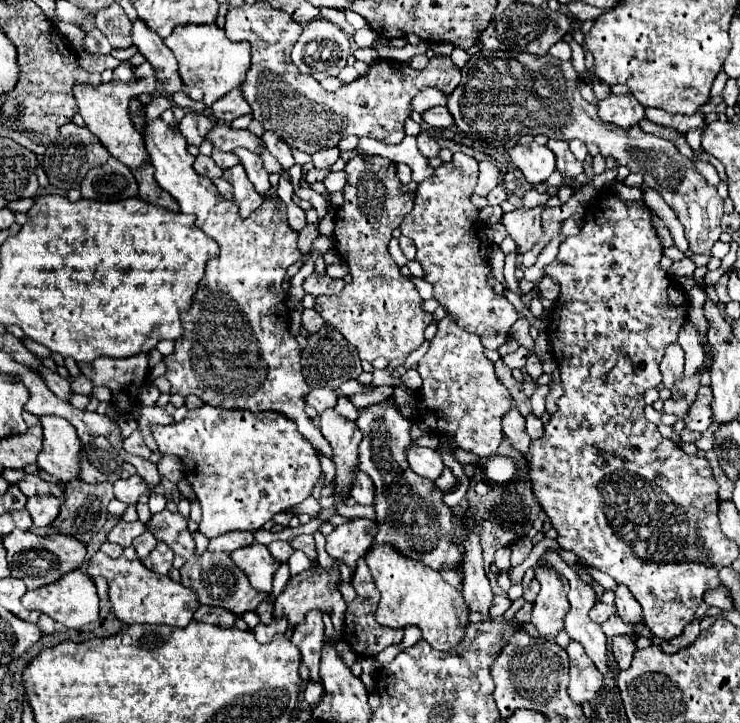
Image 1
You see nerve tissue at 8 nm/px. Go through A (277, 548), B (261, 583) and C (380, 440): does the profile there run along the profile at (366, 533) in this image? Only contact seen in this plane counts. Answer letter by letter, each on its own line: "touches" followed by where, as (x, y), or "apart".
A: apart
B: apart
C: touches (376, 534)

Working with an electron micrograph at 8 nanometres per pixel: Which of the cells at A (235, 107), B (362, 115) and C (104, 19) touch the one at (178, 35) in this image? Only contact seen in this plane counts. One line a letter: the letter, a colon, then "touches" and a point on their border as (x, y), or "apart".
A: touches (223, 95)
B: touches (250, 53)
C: apart

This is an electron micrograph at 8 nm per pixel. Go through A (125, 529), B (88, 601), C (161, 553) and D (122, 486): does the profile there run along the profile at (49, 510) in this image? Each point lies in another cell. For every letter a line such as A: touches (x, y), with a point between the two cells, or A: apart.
A: apart
B: apart
C: apart
D: apart

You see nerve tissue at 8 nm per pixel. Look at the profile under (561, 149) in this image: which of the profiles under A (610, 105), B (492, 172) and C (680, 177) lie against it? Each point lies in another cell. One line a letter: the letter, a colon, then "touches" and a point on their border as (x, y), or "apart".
A: apart
B: apart
C: touches (558, 139)

